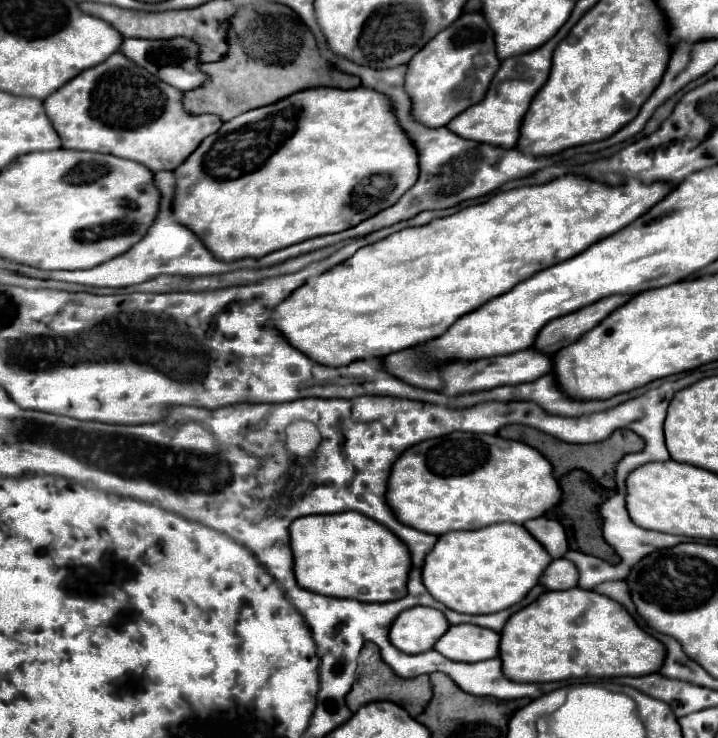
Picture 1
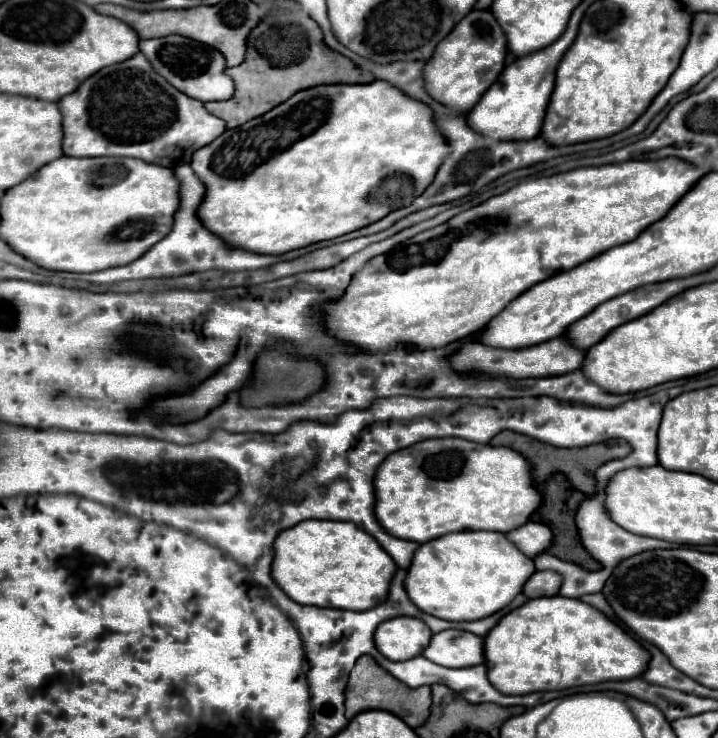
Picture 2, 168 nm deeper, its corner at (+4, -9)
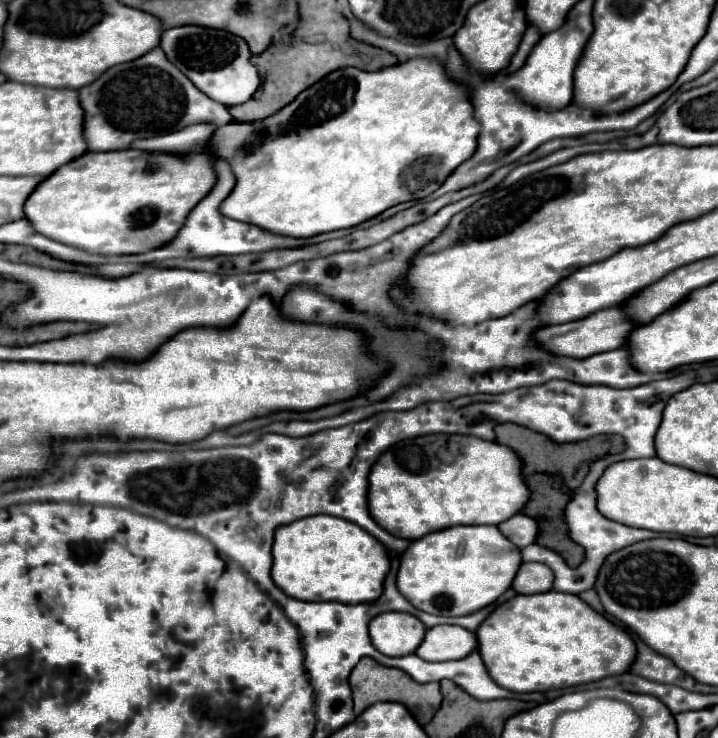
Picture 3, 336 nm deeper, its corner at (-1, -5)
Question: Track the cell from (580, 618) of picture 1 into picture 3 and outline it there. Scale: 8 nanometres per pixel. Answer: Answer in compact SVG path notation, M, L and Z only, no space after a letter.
M547 591L539 595L515 595L513 599L499 605L475 631L479 643L479 655L487 667L491 679L511 691L547 691L565 689L573 685L583 685L599 681L611 675L621 675L629 671L635 661L637 649L631 635L619 625L611 623L603 615L595 613L577 595Z

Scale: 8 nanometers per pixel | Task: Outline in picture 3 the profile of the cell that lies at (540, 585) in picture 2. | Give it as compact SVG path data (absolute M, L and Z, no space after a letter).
M523 563L511 585L517 593L545 593L553 587L553 573L543 563Z

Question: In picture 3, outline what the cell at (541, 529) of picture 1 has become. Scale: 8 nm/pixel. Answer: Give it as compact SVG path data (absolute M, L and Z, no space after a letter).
M517 513L517 515L509 517L507 521L499 523L497 529L519 549L535 543L535 537L537 537L537 531L539 531L537 523L531 517L521 515L521 513Z

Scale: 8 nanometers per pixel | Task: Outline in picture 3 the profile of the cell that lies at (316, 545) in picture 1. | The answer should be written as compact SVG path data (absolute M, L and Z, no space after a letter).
M313 515L275 529L271 577L275 585L293 599L371 603L383 593L387 573L387 549L365 529L359 529L359 525L347 519Z

